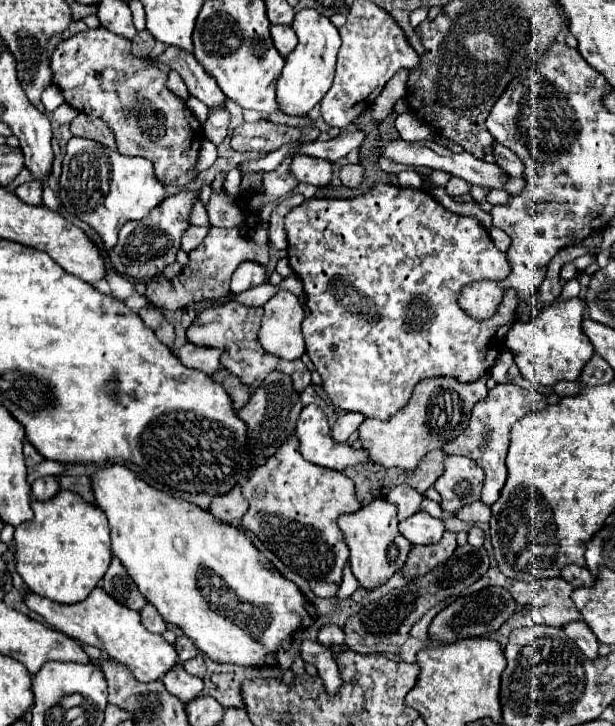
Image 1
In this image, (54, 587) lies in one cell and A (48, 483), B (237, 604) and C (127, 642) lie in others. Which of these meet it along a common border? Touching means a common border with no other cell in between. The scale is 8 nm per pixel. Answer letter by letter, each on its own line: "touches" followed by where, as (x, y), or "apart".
A: touches (48, 500)
B: touches (109, 527)
C: touches (60, 602)

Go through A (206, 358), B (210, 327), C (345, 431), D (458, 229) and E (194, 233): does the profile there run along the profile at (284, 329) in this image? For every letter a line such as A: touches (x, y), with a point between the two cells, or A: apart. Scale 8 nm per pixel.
A: apart
B: touches (261, 345)
C: apart
D: touches (302, 334)
E: apart

